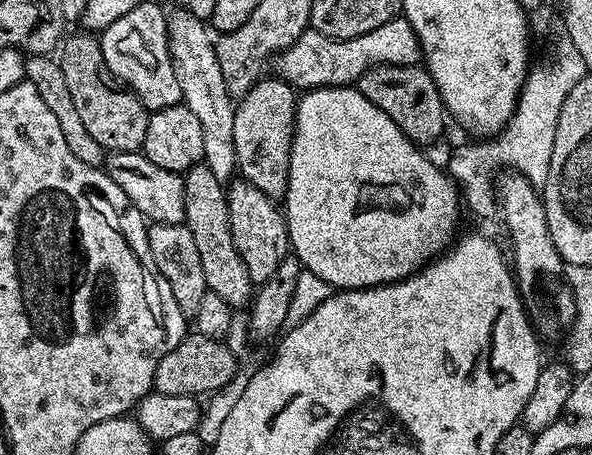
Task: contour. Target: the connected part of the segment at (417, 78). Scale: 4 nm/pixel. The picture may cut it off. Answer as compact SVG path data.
M409 64L372 67L357 79L355 86L363 93L363 97L367 97L367 101L371 101L371 105L379 105L379 109L383 109L383 113L387 113L387 117L391 117L399 129L403 129L412 143L433 143L444 133L445 119L447 123L445 103L424 66Z

